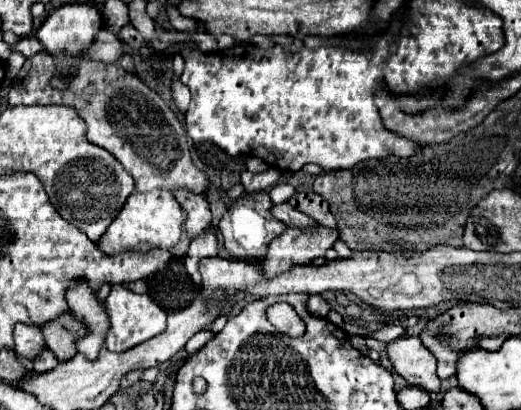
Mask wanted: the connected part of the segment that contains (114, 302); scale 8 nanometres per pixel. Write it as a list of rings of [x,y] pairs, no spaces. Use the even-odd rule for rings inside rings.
[[[120,283],[112,285],[112,291],[110,291],[104,307],[106,307],[106,315],[110,319],[110,329],[106,333],[104,345],[110,351],[116,351],[116,353],[128,351],[128,349],[140,345],[142,341],[148,341],[148,339],[160,335],[166,329],[166,313],[150,297],[136,295]]]

